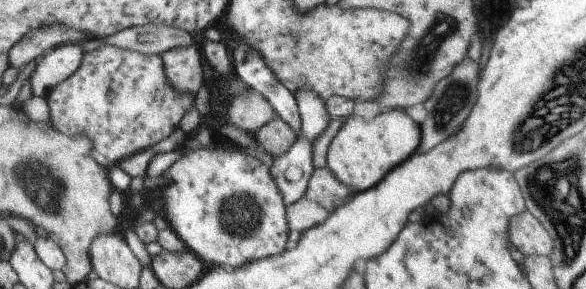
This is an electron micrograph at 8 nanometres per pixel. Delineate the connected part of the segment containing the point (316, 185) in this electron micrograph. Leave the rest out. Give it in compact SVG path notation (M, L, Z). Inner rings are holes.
M319 168L314 171L310 179L306 196L327 207L329 213L335 211L339 205L350 201L355 194L355 189L344 184L335 175L331 168Z

